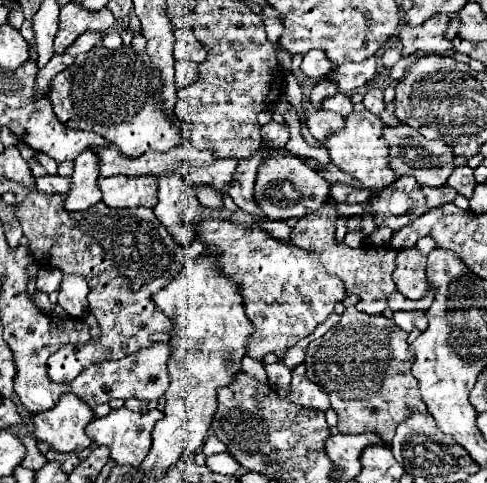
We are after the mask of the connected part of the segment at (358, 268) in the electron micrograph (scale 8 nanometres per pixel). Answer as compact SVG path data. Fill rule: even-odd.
M324 204L324 208L302 216L294 230L292 230L292 244L296 244L298 248L304 250L312 250L320 256L320 262L326 266L326 270L330 274L336 274L344 284L346 284L346 292L348 294L356 294L360 296L360 302L356 304L356 308L360 312L368 312L368 314L384 314L386 310L386 302L388 296L392 292L396 292L396 284L392 280L392 272L394 272L394 258L396 258L396 250L388 248L388 246L376 246L376 244L364 244L360 248L350 248L344 242L336 240L336 220L338 220L338 210L330 204Z

